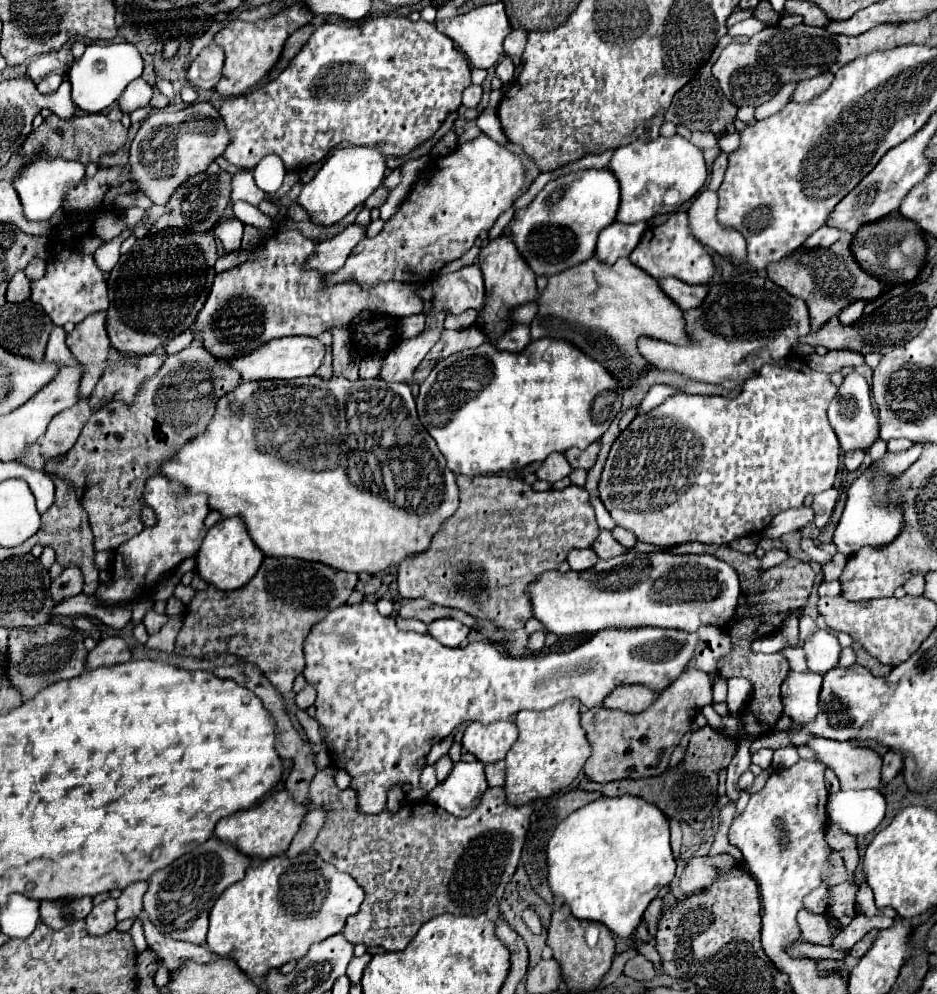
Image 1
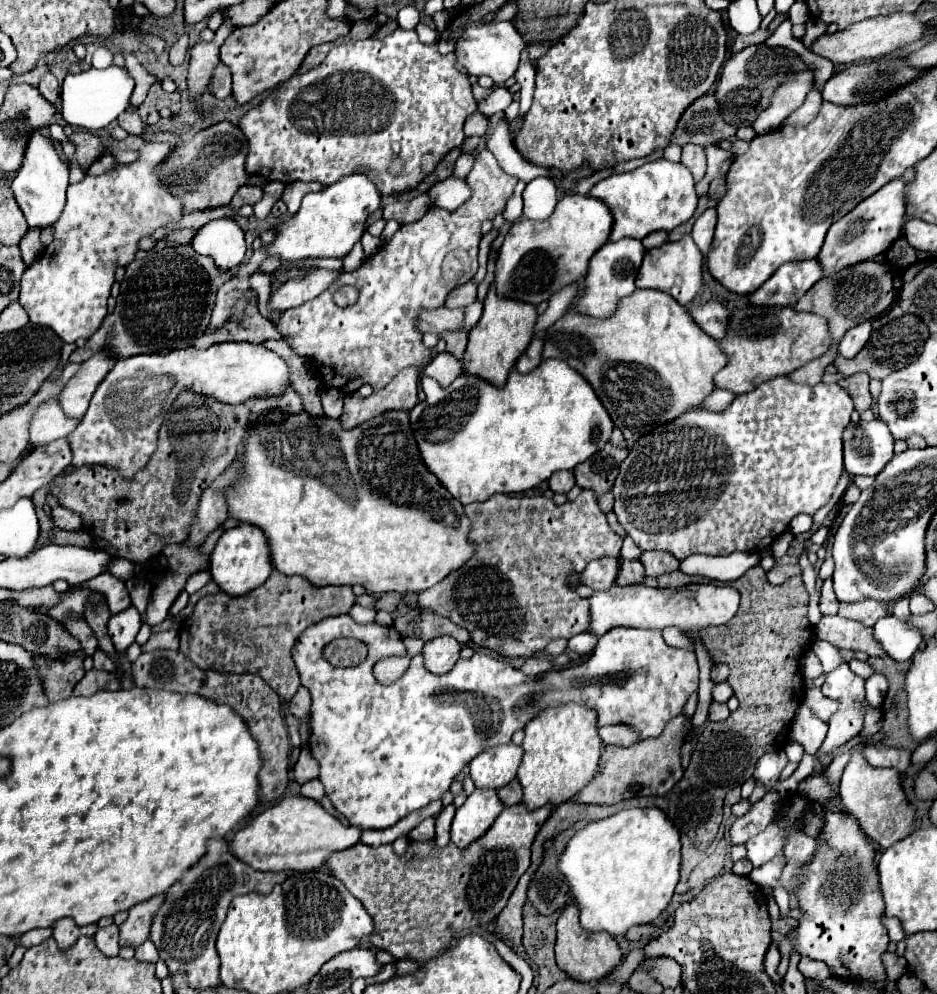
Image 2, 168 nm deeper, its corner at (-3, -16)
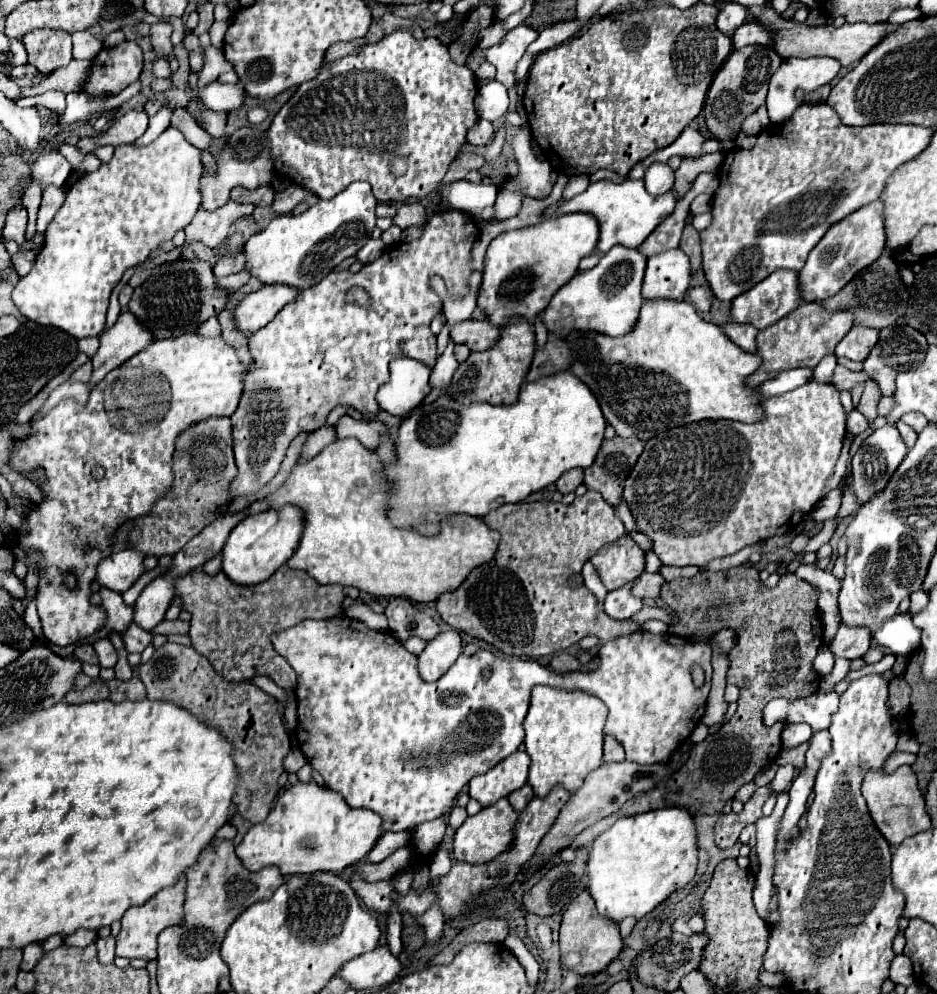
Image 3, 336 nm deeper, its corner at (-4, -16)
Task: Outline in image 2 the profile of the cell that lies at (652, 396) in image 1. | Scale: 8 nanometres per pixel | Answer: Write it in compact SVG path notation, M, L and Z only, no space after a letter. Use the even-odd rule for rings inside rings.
M713 390L697 408L699 408L699 410L707 408L707 410L713 410L713 412L721 412L721 410L725 410L725 406L731 404L733 400L735 400L735 394L731 394L731 392L727 392L727 390Z

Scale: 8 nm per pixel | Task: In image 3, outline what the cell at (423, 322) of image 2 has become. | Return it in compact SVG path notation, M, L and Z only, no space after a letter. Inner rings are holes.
M466 320L450 330L450 338L456 344L466 344L472 352L490 350L498 336L500 328L492 326L488 320Z

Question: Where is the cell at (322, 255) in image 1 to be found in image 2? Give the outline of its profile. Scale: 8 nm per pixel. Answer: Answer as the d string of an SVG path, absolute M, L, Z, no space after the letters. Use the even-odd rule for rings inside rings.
M311 270L309 274L297 276L287 280L269 300L269 306L273 310L285 312L289 308L295 308L307 300L313 300L321 292L325 292L337 276L341 276L343 270Z

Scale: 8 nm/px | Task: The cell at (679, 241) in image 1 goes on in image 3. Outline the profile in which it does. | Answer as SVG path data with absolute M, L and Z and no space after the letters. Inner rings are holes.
M666 250L648 258L642 296L644 300L682 300L690 288L690 260L680 250Z

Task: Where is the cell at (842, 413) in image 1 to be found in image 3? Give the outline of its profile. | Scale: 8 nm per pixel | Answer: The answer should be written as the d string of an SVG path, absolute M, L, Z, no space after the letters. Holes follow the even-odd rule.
M882 426L878 428L870 438L866 438L866 442L858 448L858 452L852 458L852 466L850 466L850 478L848 478L848 486L852 488L858 504L866 504L866 500L872 500L874 496L878 496L878 492L882 492L882 488L886 488L890 476L896 472L898 464L902 464L902 458L906 456L906 442L900 436L896 426Z

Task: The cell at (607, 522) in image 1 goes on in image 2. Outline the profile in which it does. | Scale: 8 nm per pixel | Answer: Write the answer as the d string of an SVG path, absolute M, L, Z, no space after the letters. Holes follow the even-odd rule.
M627 534L623 536L623 548L621 548L621 556L623 558L629 558L629 560L637 560L641 554L641 548L633 542L633 538Z

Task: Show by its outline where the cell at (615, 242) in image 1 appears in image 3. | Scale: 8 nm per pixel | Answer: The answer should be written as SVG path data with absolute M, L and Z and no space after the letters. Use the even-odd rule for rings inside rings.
M614 246L600 258L598 266L578 272L554 294L542 314L544 326L560 338L566 338L568 332L602 332L608 336L624 336L638 322L638 312L644 302L640 292L644 268L646 256L638 250Z

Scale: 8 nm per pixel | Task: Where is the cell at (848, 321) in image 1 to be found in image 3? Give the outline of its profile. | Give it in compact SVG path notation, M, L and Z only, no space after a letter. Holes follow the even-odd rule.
M854 326L836 346L836 356L864 362L876 342L878 342L878 330L866 326Z

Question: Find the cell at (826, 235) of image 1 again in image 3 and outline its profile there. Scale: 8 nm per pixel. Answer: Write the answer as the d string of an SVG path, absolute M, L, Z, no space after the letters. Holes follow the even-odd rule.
M778 270L778 272L770 274L766 280L762 280L760 284L756 284L752 290L748 290L748 292L744 292L732 300L732 310L730 310L728 322L752 324L754 328L762 330L762 328L768 328L770 324L778 322L788 312L792 312L798 304L802 304L798 274L792 270Z

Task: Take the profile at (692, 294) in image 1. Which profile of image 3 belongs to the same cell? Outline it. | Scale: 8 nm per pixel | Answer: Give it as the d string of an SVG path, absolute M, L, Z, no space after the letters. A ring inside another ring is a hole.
M724 324L722 328L734 344L738 344L746 352L754 352L754 340L758 336L758 330L754 326L750 326L750 324Z

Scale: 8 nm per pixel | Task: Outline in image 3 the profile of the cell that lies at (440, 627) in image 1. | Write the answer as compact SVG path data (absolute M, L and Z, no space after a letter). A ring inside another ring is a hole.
M456 630L438 634L418 656L418 674L424 682L436 682L460 656L462 644Z

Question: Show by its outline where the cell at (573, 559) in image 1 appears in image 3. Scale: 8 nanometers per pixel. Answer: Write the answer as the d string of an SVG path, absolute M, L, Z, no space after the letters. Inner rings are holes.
M624 534L616 542L604 546L590 562L596 566L604 586L616 590L644 572L646 554L628 534Z

